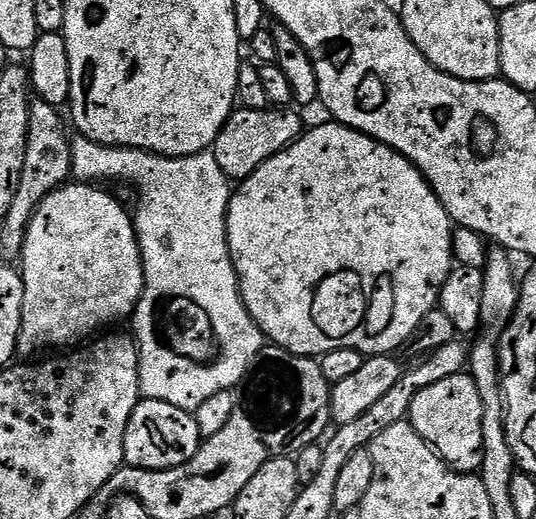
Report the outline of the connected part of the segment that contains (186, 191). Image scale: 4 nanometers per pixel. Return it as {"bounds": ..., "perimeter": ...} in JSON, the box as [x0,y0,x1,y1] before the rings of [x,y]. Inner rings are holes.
{"bounds":[71,137,267,412],"perimeter":[[[74,137],[71,142],[73,152],[72,177],[77,180],[101,180],[97,178],[118,178],[121,182],[134,182],[137,194],[141,199],[137,202],[137,211],[132,211],[133,227],[137,233],[137,243],[141,249],[141,260],[145,264],[145,287],[136,310],[131,315],[132,333],[137,343],[137,359],[139,360],[139,380],[141,392],[146,399],[154,398],[160,402],[171,404],[180,410],[195,412],[199,404],[211,400],[215,392],[233,390],[243,380],[251,360],[261,353],[267,345],[267,339],[261,329],[253,322],[253,317],[247,312],[245,301],[241,299],[241,285],[237,283],[237,273],[233,267],[233,258],[229,254],[229,237],[227,236],[227,212],[231,197],[231,180],[219,168],[215,156],[211,152],[192,154],[186,158],[164,158],[161,154],[148,154],[145,150],[126,150],[119,146],[104,146],[90,138]]]}

